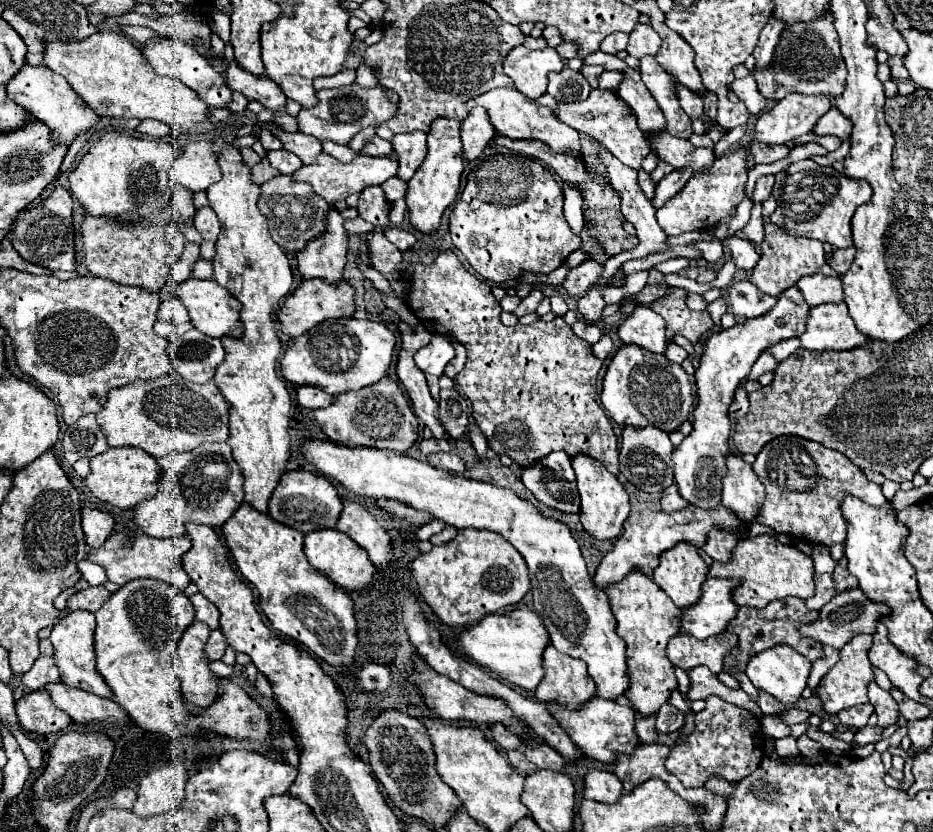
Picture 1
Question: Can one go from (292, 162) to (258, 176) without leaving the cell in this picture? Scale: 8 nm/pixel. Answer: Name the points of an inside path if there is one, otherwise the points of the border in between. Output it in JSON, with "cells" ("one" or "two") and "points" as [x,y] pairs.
{"cells":"two","points":[[266,157],[268,159],[268,162],[270,162],[270,164],[274,168],[276,168],[276,170],[279,170],[281,172],[281,175]]}

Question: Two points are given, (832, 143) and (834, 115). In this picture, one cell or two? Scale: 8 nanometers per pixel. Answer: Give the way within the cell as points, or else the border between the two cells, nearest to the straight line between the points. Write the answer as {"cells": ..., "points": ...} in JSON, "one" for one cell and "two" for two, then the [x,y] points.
{"cells":"two","points":[[811,133],[814,133],[816,134],[816,136],[820,137],[836,136],[836,138],[840,138],[840,140],[842,140],[843,142]]}

